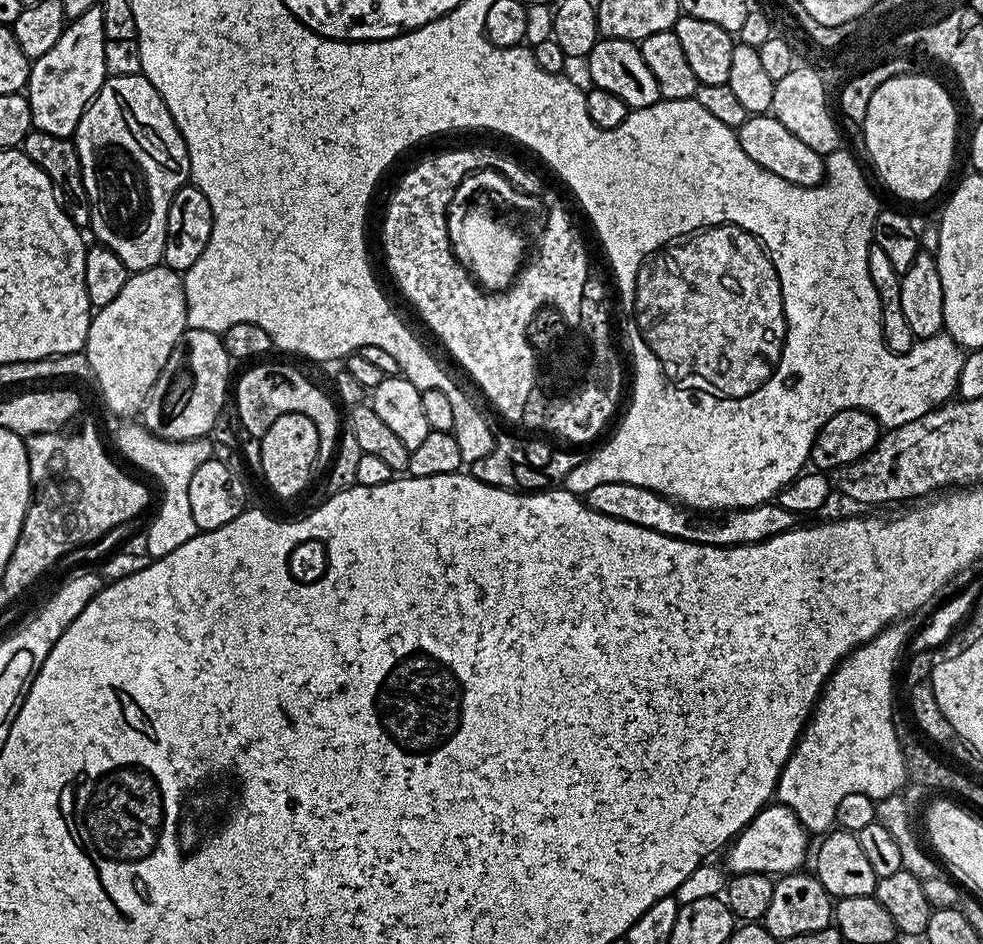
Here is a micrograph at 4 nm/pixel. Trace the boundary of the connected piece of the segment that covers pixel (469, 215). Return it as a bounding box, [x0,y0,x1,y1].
[448,206,528,291]

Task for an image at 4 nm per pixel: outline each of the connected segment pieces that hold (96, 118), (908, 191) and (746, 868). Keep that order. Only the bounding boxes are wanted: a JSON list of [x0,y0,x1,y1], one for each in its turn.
[[74,74,190,273],[862,76,956,200],[727,802,810,878]]

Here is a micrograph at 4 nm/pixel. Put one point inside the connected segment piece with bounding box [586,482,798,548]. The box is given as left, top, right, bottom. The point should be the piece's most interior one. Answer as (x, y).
(737, 526)

